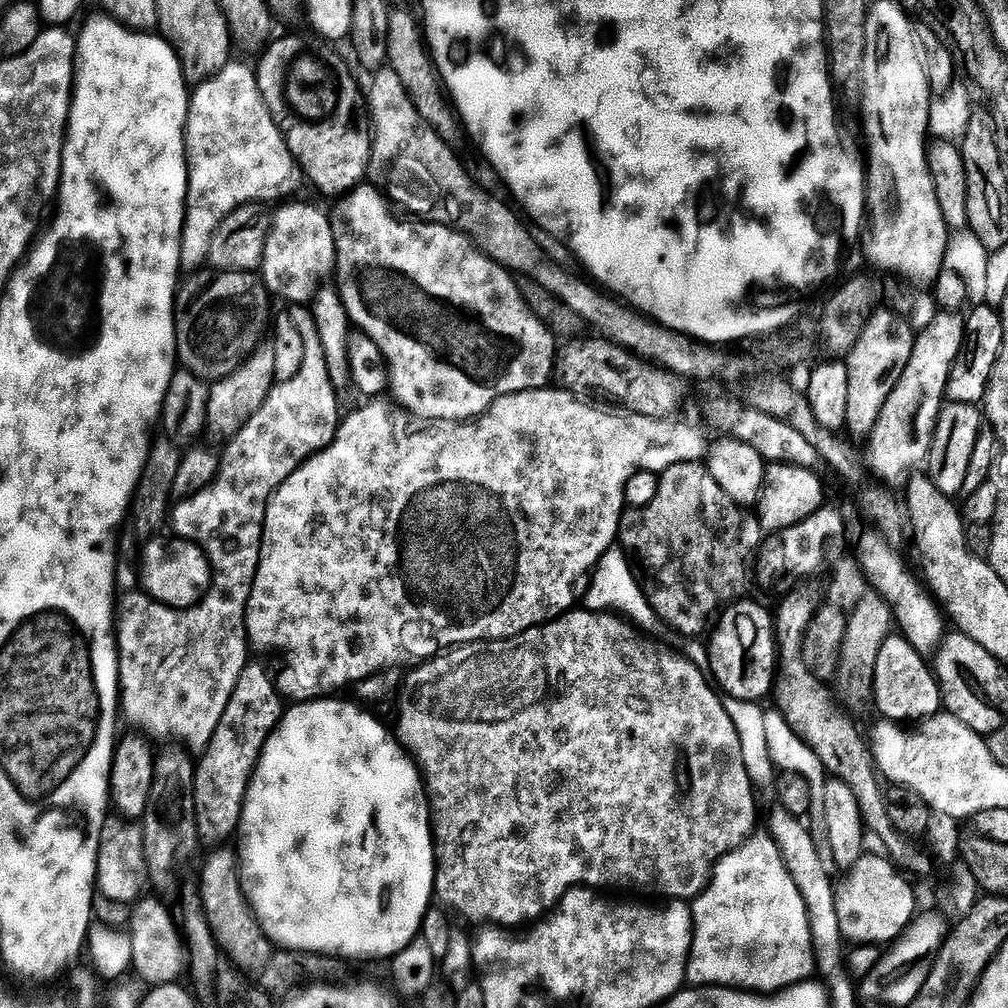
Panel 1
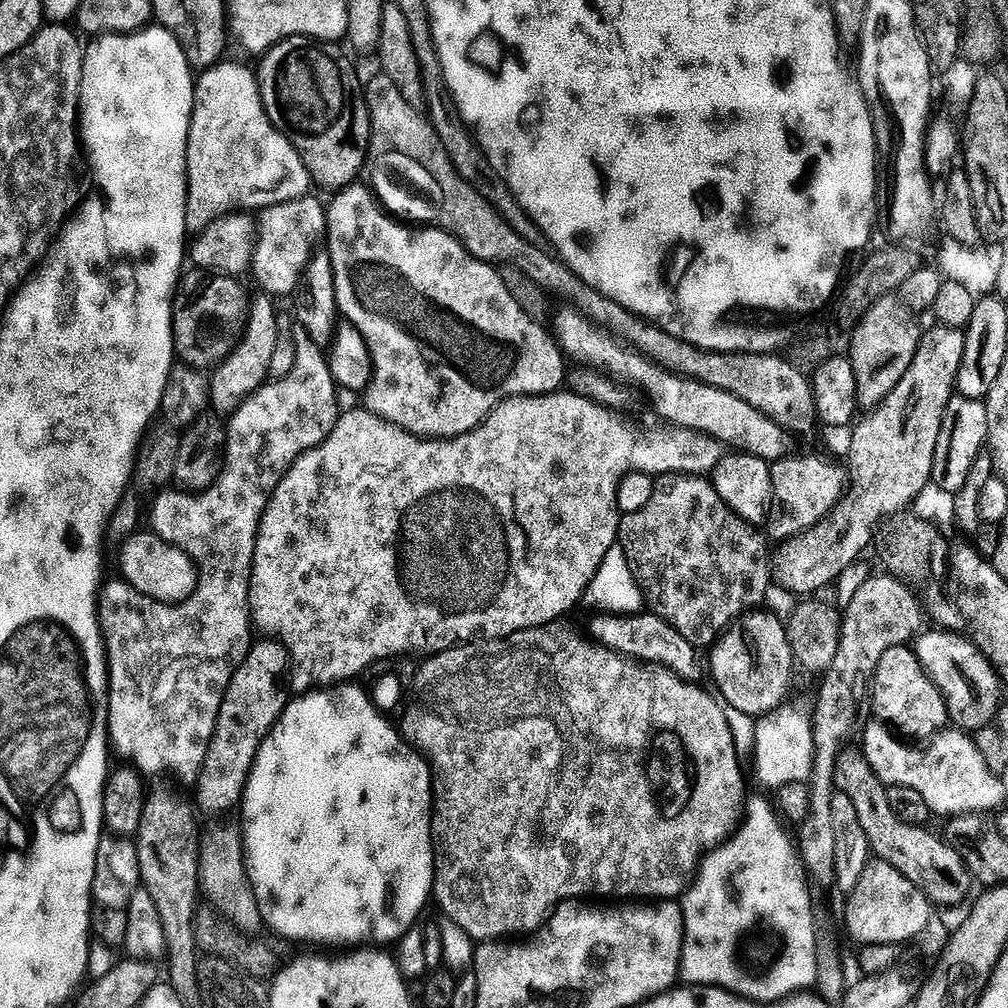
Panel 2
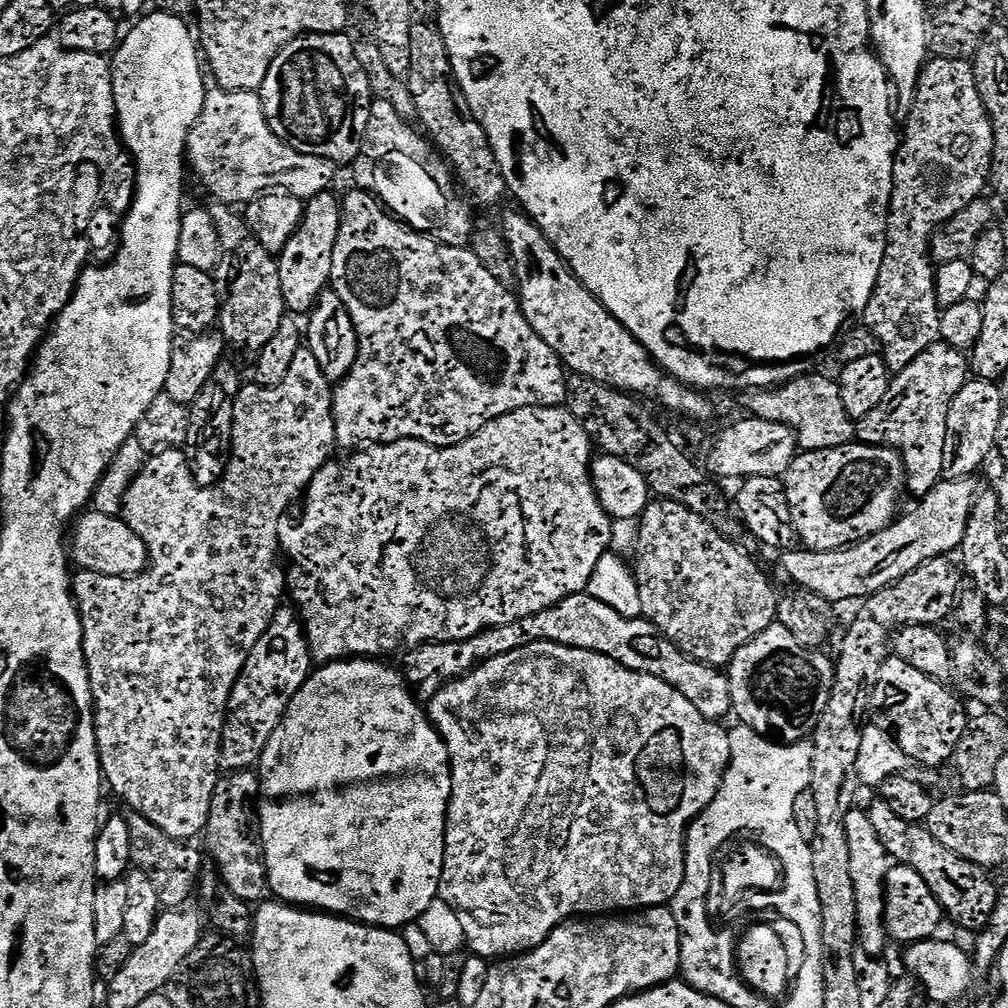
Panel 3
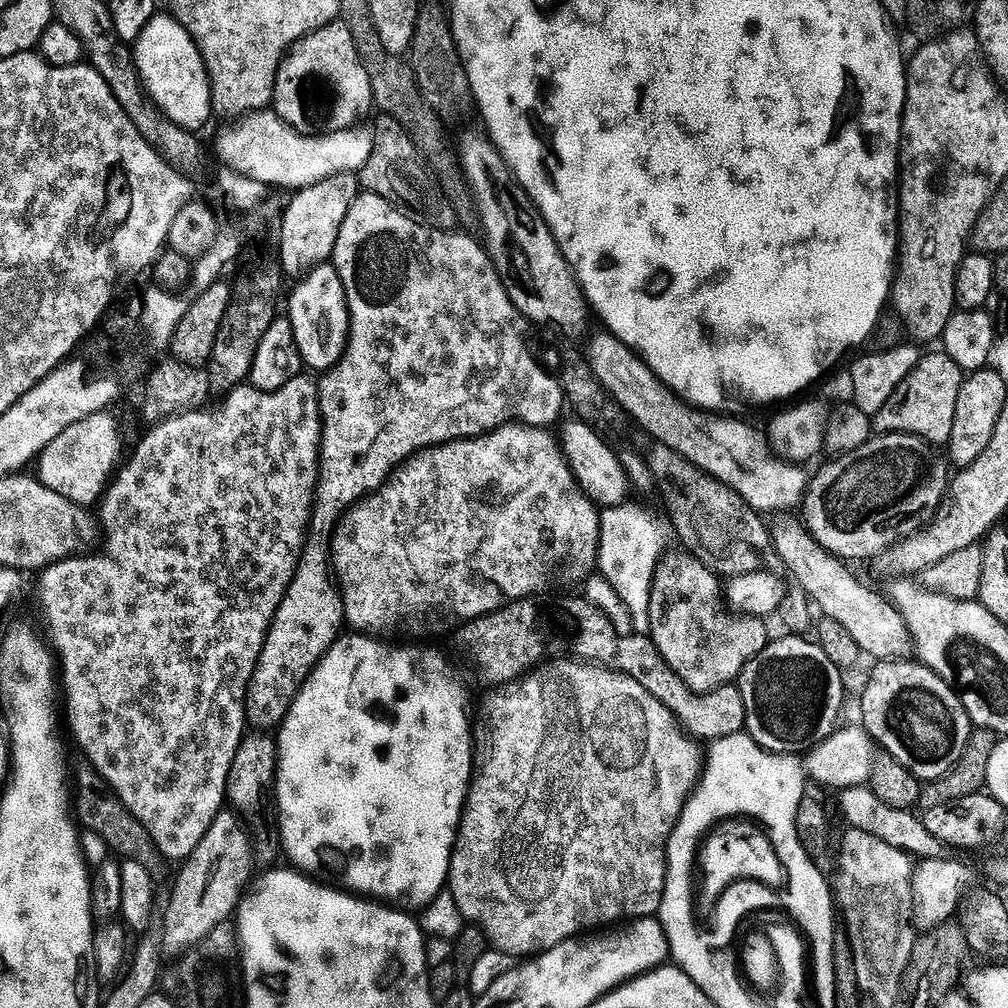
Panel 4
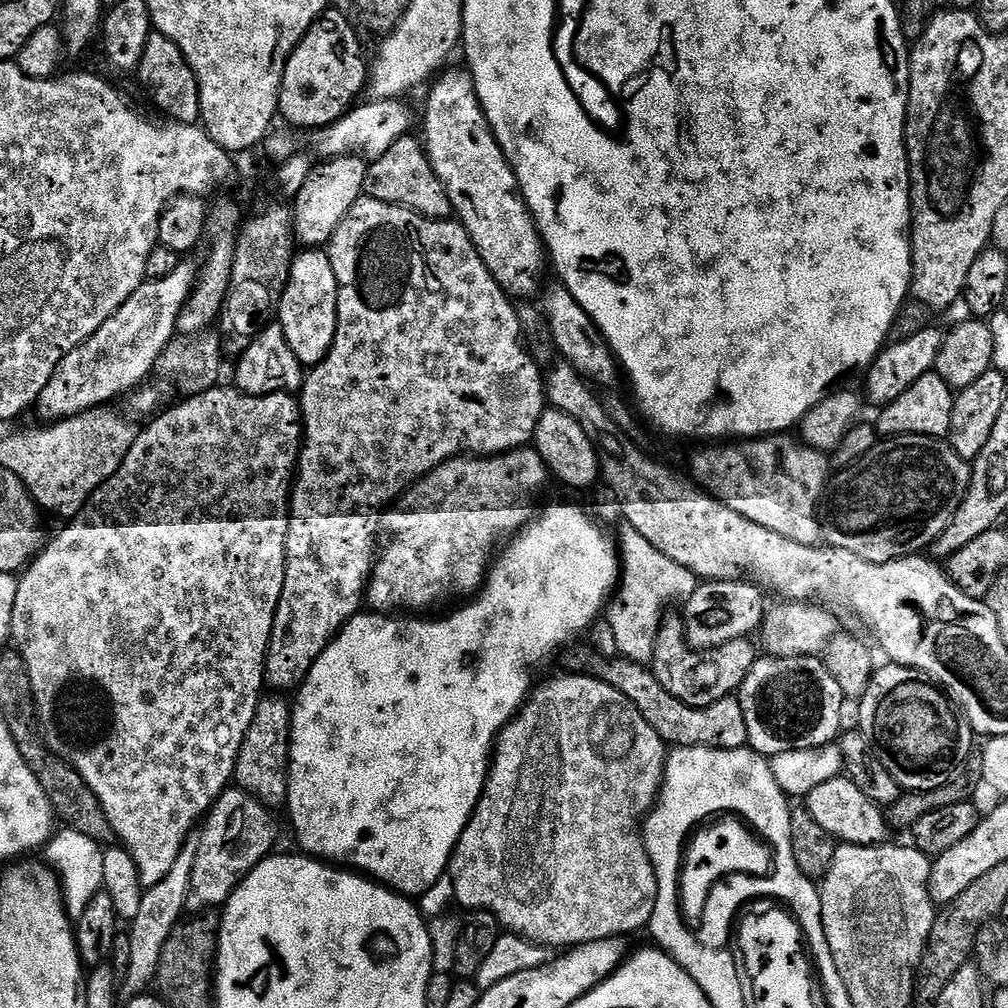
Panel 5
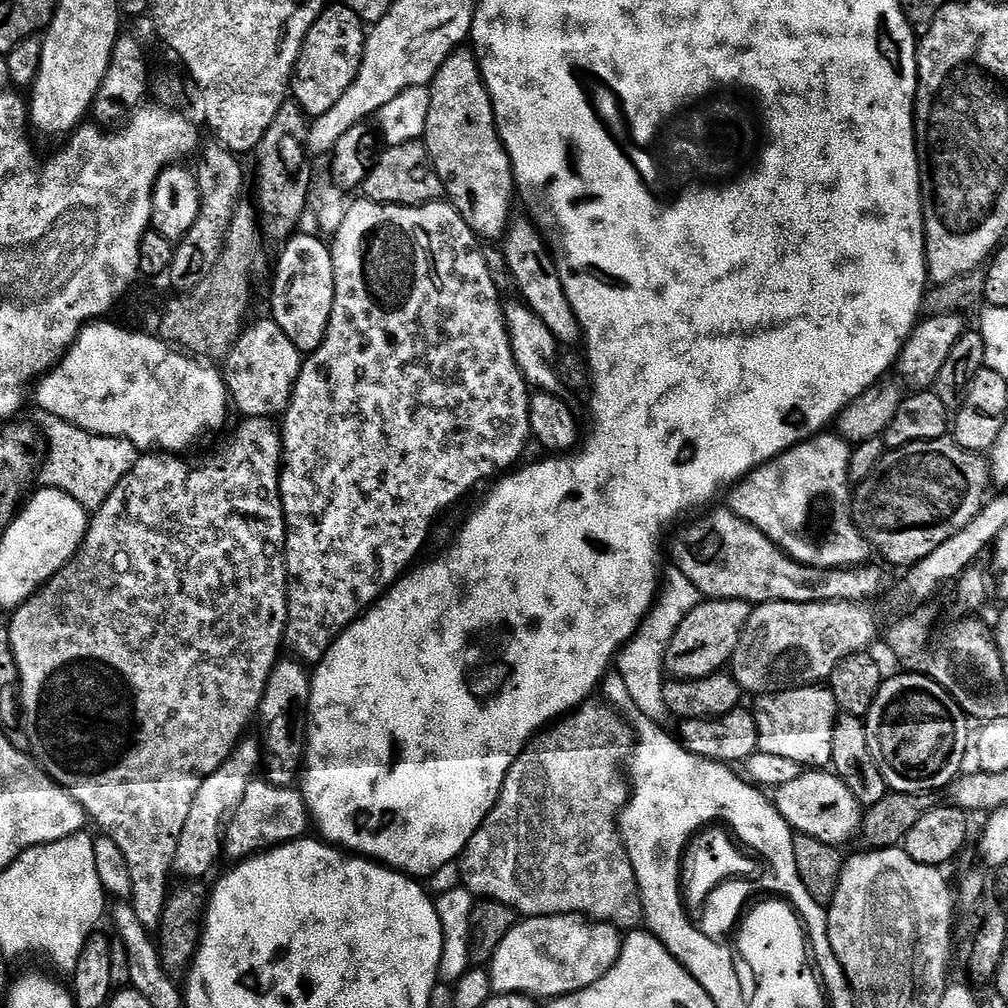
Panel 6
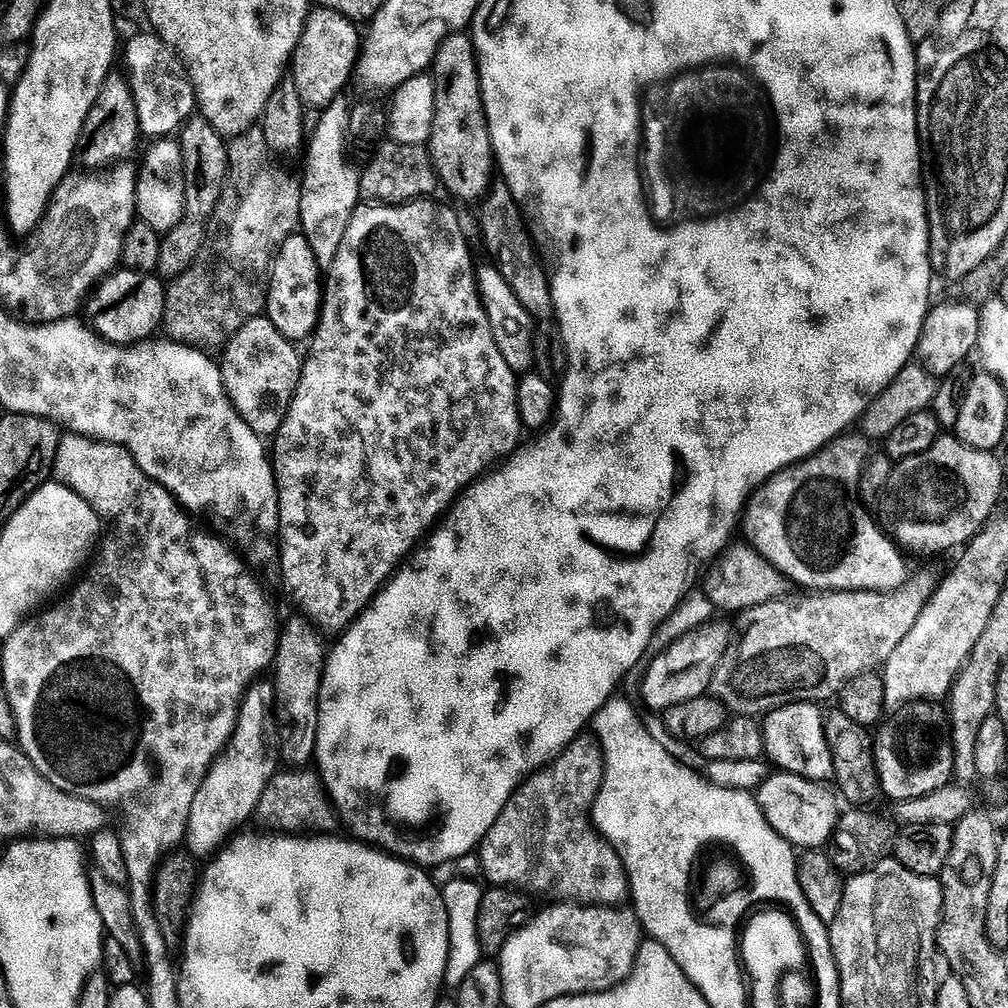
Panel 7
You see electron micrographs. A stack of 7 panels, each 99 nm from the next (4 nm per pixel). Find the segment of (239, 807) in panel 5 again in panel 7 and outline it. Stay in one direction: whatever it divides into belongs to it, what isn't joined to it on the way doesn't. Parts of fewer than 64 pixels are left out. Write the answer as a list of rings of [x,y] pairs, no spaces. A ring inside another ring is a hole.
[[[280,770],[276,777],[266,786],[266,790],[260,799],[258,809],[259,819],[264,819],[269,824],[269,829],[279,830],[284,834],[332,834],[337,831],[336,827],[341,827],[342,821],[336,811],[335,804],[328,796],[328,789],[325,788],[323,780],[312,770]]]

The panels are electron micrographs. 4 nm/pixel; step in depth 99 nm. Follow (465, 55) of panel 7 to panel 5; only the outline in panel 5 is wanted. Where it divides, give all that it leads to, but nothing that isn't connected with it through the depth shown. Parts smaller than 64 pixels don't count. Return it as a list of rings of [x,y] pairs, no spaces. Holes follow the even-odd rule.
[[[463,67],[450,68],[441,71],[431,85],[432,93],[424,104],[422,143],[436,177],[448,191],[453,213],[470,234],[492,277],[509,297],[531,301],[540,263],[546,260],[546,245],[520,194],[516,172],[488,125],[472,73]]]

